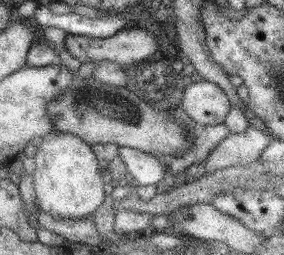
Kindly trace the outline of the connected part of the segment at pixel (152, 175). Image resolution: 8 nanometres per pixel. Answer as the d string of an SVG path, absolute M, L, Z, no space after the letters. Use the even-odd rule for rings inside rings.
M119 147L117 157L123 161L127 173L137 182L137 186L156 185L165 174L166 165L153 155L128 147Z

